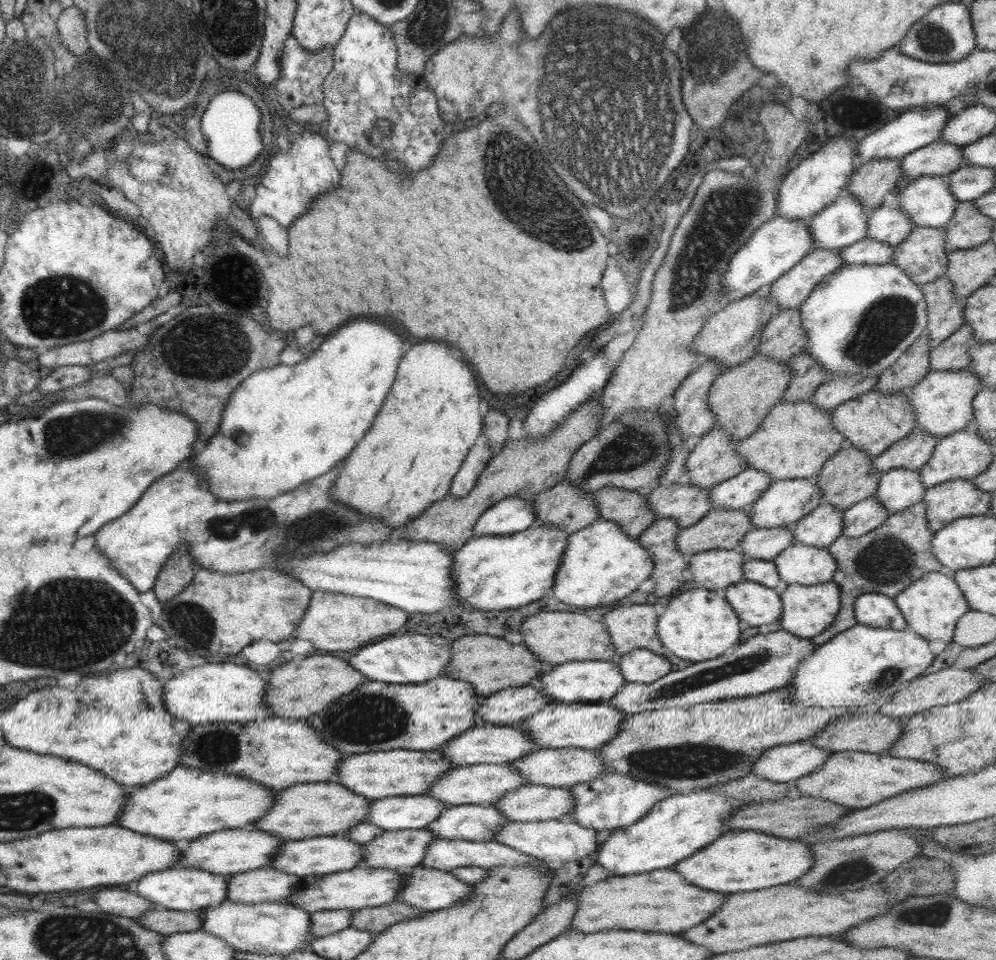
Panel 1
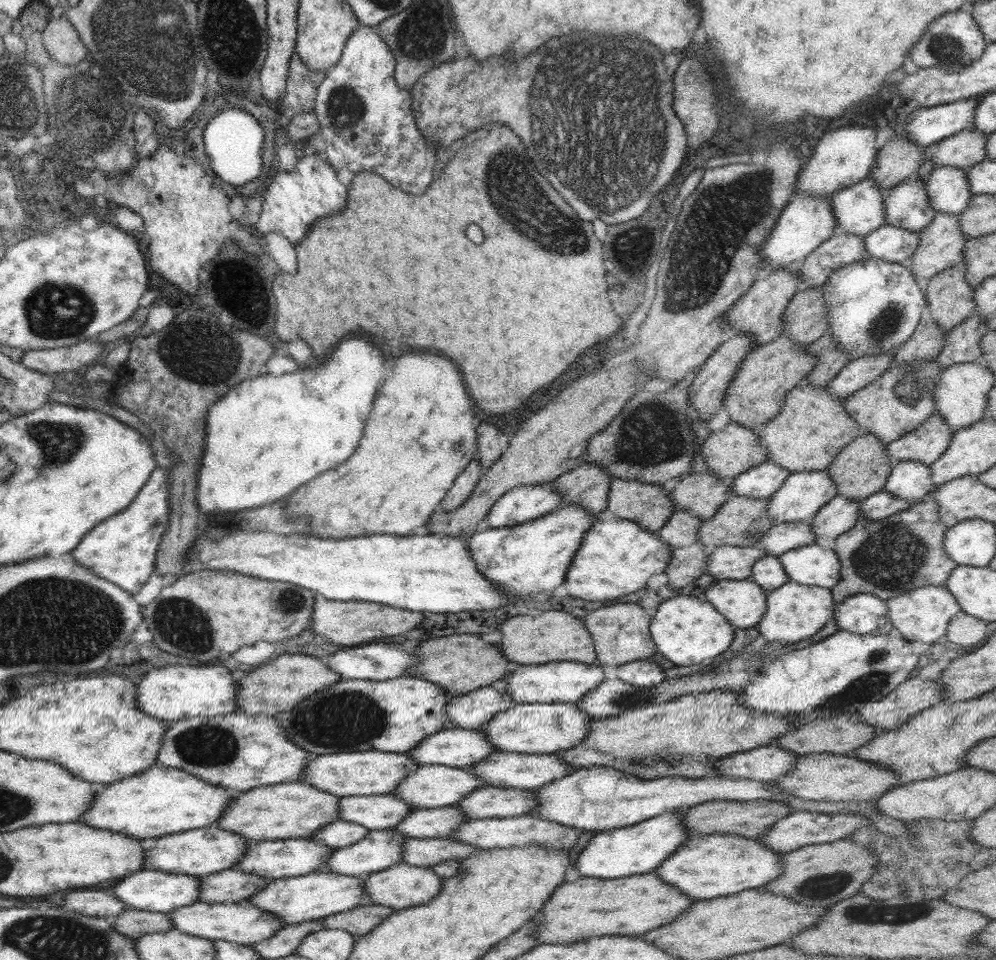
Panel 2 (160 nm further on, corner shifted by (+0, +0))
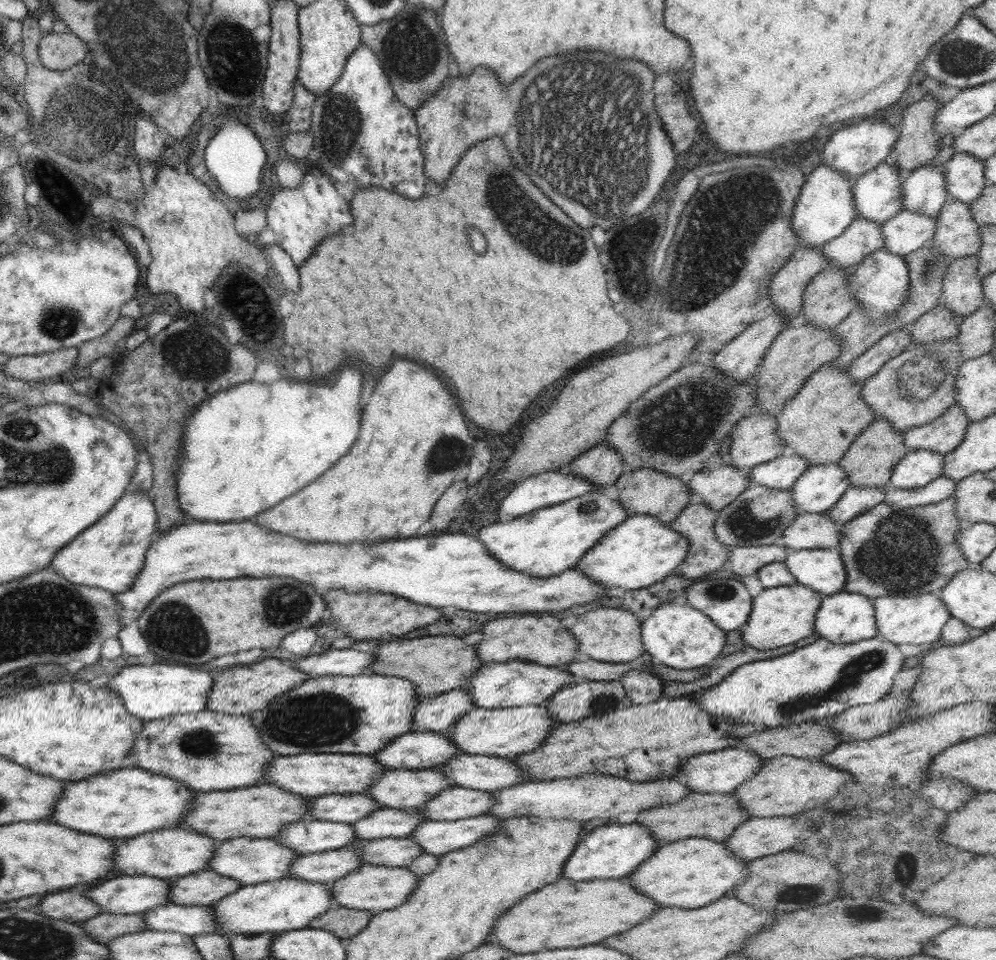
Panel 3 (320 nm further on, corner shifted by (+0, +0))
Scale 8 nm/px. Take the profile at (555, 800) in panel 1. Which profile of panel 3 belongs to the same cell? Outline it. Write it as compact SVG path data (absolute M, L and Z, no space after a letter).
M450 787L418 809L428 821L454 821L488 814L495 803L490 791Z

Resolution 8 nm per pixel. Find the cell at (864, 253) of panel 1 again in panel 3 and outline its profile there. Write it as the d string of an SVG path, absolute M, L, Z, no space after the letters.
M902 209L896 216L886 220L881 224L882 238L884 238L883 248L903 257L905 254L920 250L934 238L937 227L937 217L929 217L920 213Z

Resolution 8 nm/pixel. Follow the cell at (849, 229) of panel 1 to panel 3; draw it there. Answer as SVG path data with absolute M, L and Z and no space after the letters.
M886 162L863 175L850 179L853 201L857 216L882 224L896 216L903 209L903 192L901 189L904 174L898 168Z

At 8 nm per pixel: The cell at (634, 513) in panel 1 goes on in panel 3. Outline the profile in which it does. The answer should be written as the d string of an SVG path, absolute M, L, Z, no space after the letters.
M639 468L628 472L628 480L622 476L615 482L621 505L630 515L654 515L661 523L669 525L687 507L693 498L689 486L678 477L658 472L653 468Z

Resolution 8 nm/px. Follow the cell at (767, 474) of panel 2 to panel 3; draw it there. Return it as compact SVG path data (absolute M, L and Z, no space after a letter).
M790 452L756 465L748 476L757 485L788 491L810 465L803 456Z

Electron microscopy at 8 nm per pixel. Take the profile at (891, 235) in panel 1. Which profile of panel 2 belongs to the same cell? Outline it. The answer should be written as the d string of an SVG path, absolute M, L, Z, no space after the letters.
M916 177L890 188L884 196L885 224L908 229L918 234L937 213L930 204L924 183Z

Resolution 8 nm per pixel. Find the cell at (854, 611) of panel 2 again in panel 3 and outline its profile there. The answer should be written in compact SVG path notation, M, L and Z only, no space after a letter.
M842 590L840 593L826 595L823 598L820 612L816 612L815 636L834 644L850 644L858 640L878 637L876 626L876 611L872 600L865 595Z

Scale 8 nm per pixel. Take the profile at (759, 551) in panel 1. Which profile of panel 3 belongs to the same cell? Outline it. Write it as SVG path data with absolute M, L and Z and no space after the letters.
M799 513L783 530L787 549L836 549L841 541L840 527L824 513Z

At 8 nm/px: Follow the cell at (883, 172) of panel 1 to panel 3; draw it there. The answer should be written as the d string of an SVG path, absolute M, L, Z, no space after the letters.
M927 93L916 103L909 105L904 112L901 124L898 129L897 141L888 157L887 164L898 168L904 175L921 166L928 165L939 154L939 143L941 134L934 130L934 117L944 102L939 101L934 95Z

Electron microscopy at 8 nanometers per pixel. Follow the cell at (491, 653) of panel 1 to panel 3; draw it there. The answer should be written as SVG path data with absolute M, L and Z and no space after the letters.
M454 635L394 639L394 642L386 642L379 648L377 661L370 673L409 680L415 685L415 693L420 699L435 697L458 687L464 688L465 680L484 664L478 658L476 645L468 644Z

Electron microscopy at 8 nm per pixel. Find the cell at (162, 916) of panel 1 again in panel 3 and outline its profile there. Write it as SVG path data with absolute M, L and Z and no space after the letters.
M102 911L80 925L92 940L106 944L116 937L147 930L144 913L120 915Z

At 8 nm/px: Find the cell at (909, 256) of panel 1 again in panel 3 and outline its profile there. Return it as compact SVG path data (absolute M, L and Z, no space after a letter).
M948 198L937 216L937 227L932 246L950 260L976 255L980 251L979 224L973 220L969 205Z

